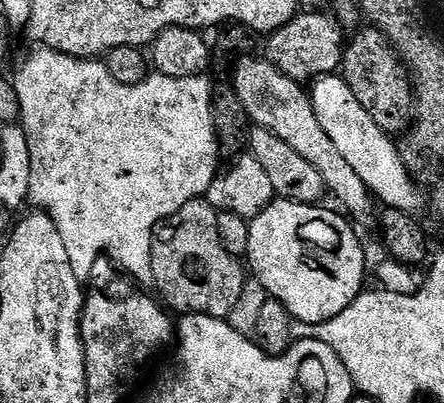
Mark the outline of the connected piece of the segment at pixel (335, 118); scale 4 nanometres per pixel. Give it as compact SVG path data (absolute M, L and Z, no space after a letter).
M344 77L317 79L312 83L311 97L315 116L319 116L319 124L323 124L327 136L331 136L331 141L335 143L335 148L339 148L339 153L347 160L347 164L351 164L352 170L359 175L359 180L367 184L374 199L380 205L382 202L382 207L402 210L408 214L426 209L426 195L403 164L398 143L383 128L379 128L367 108L363 108L363 104L355 100L355 92L351 92Z

